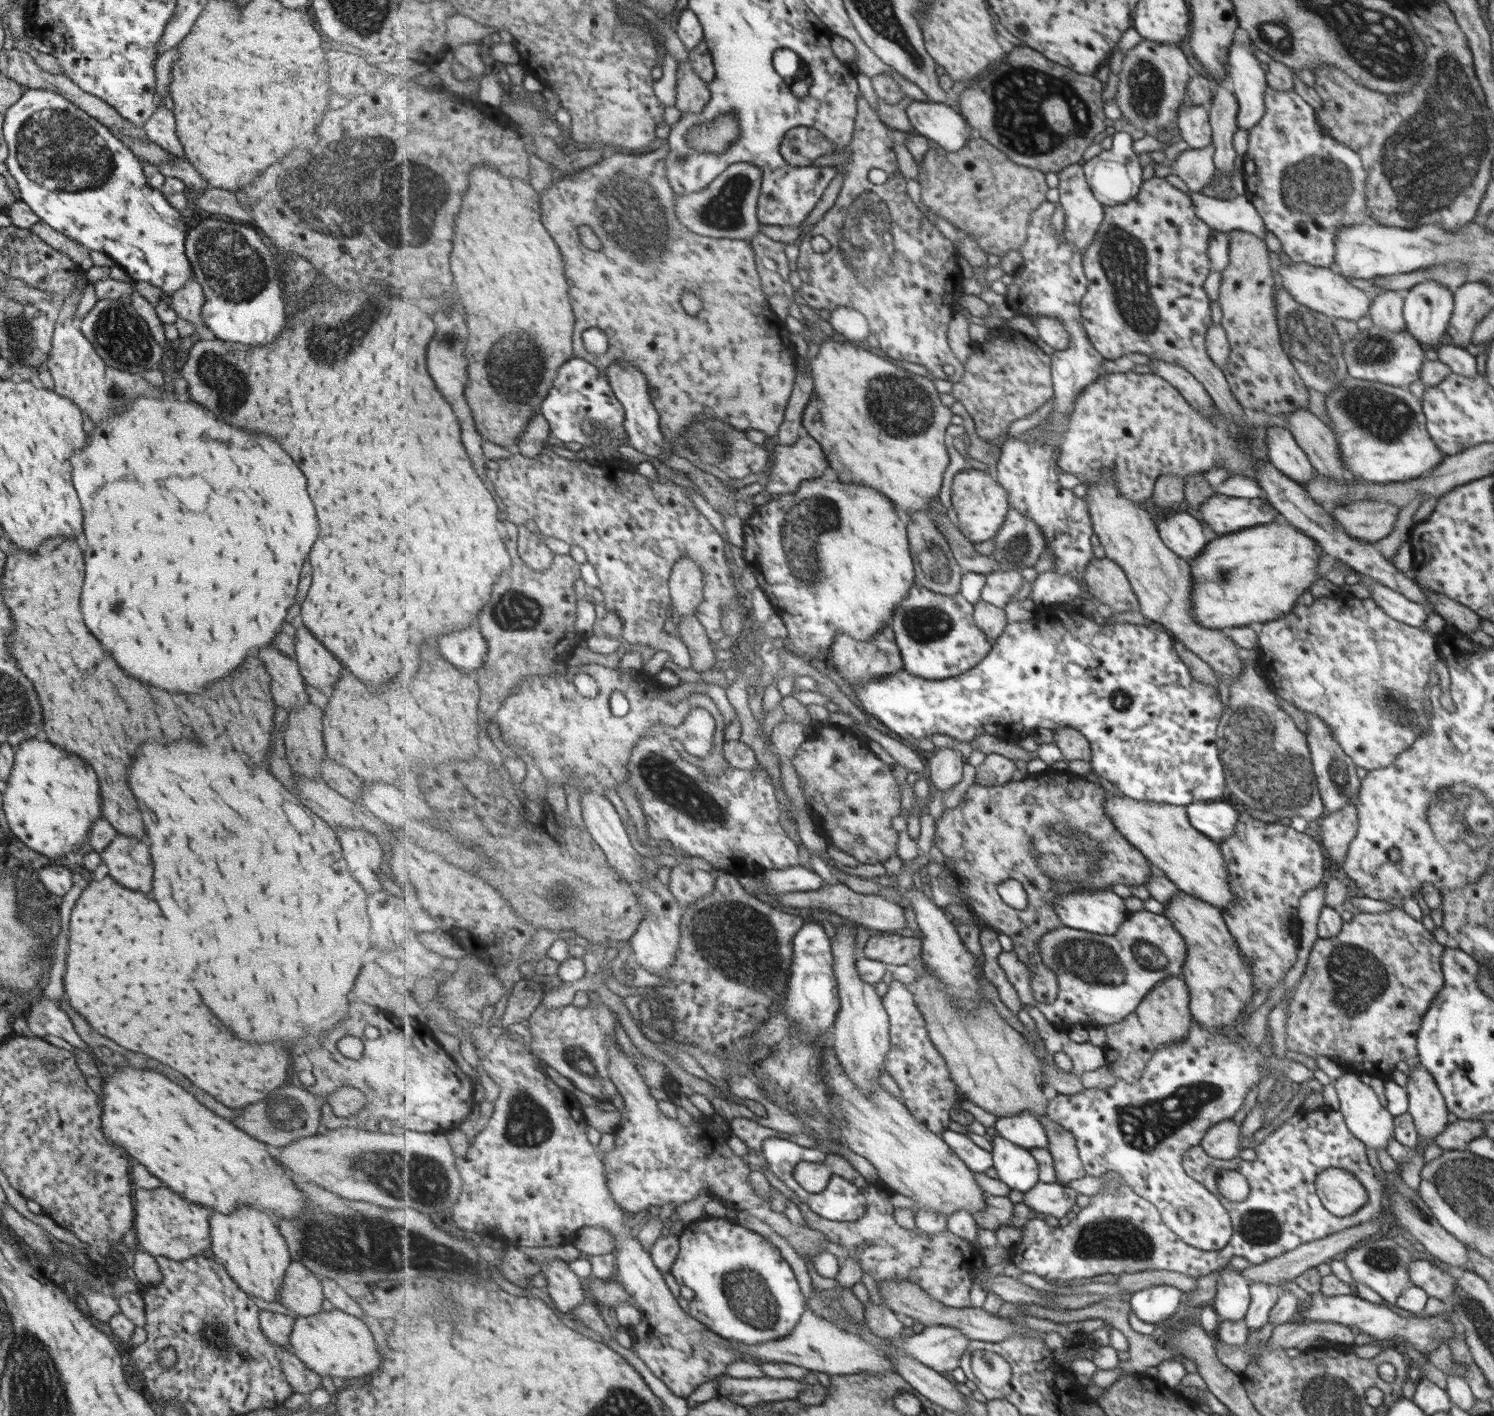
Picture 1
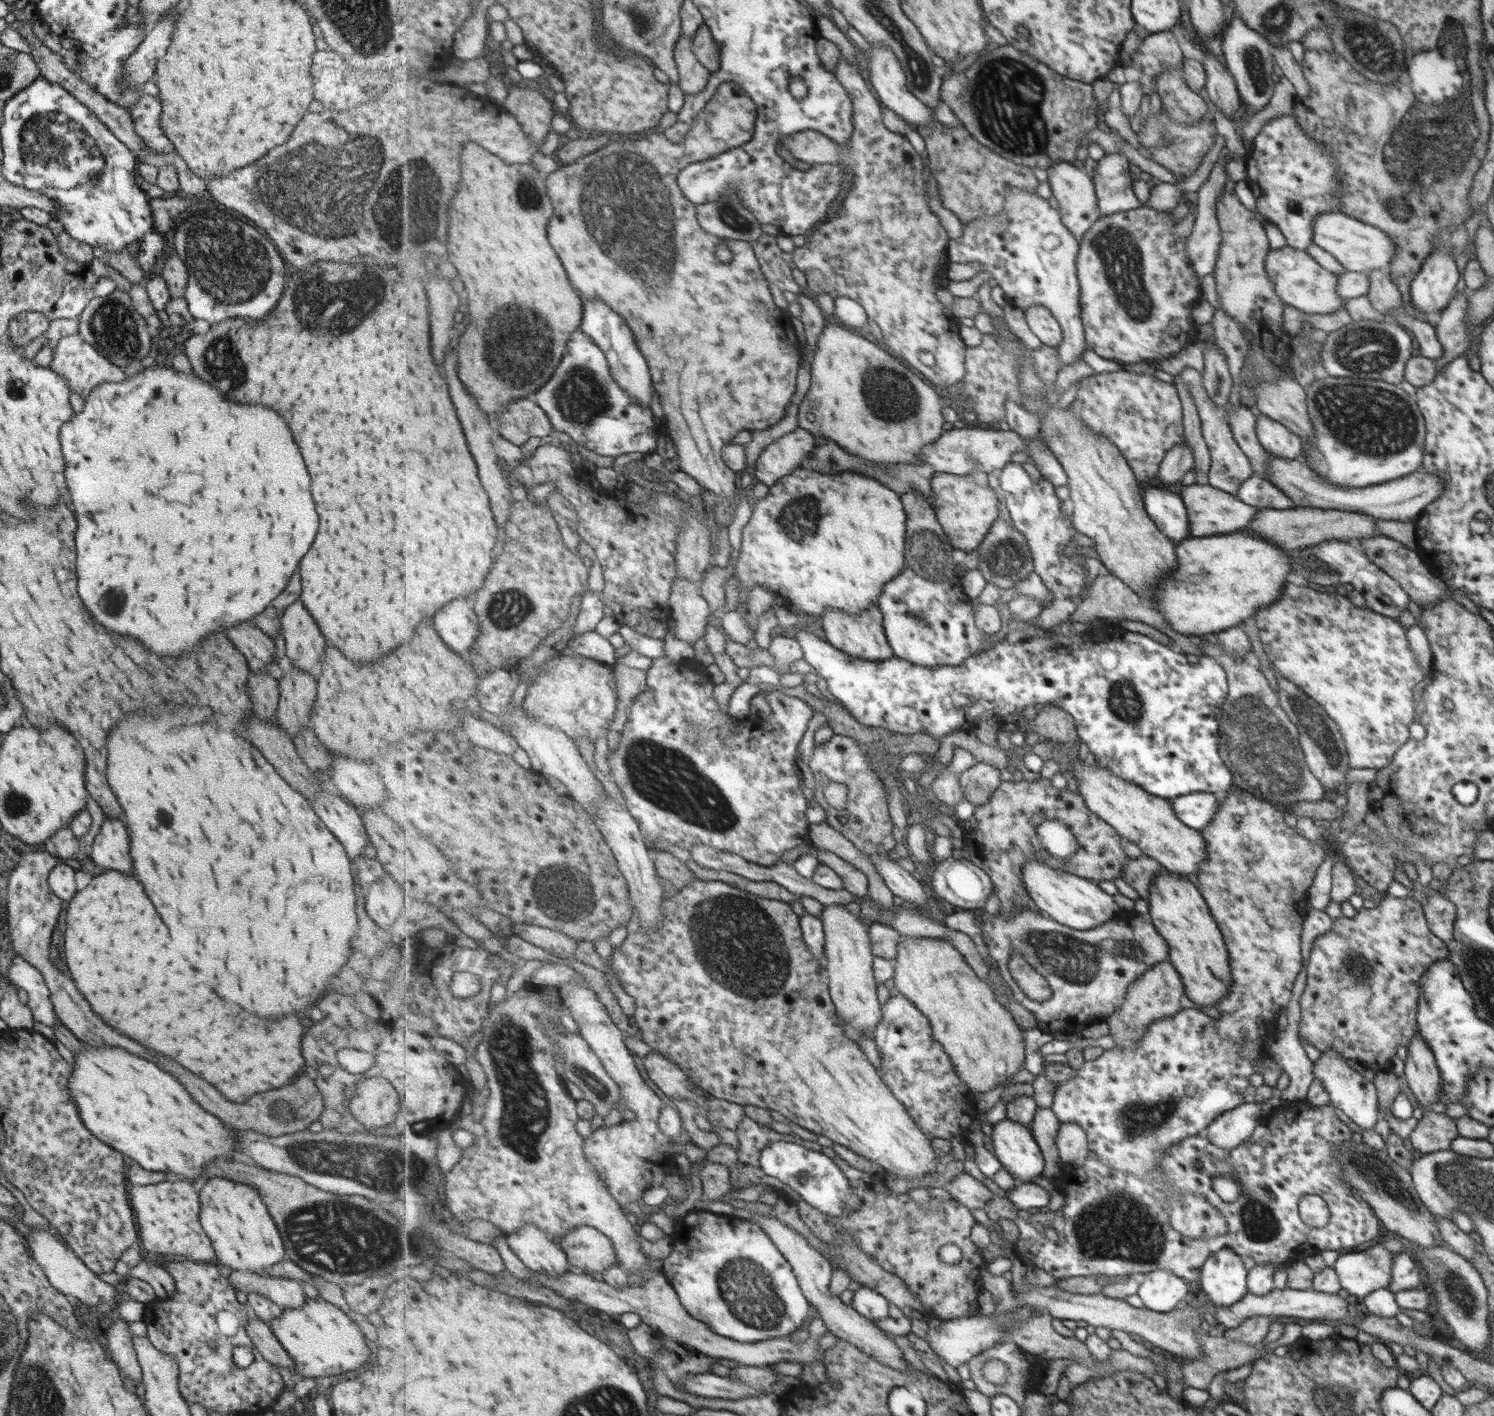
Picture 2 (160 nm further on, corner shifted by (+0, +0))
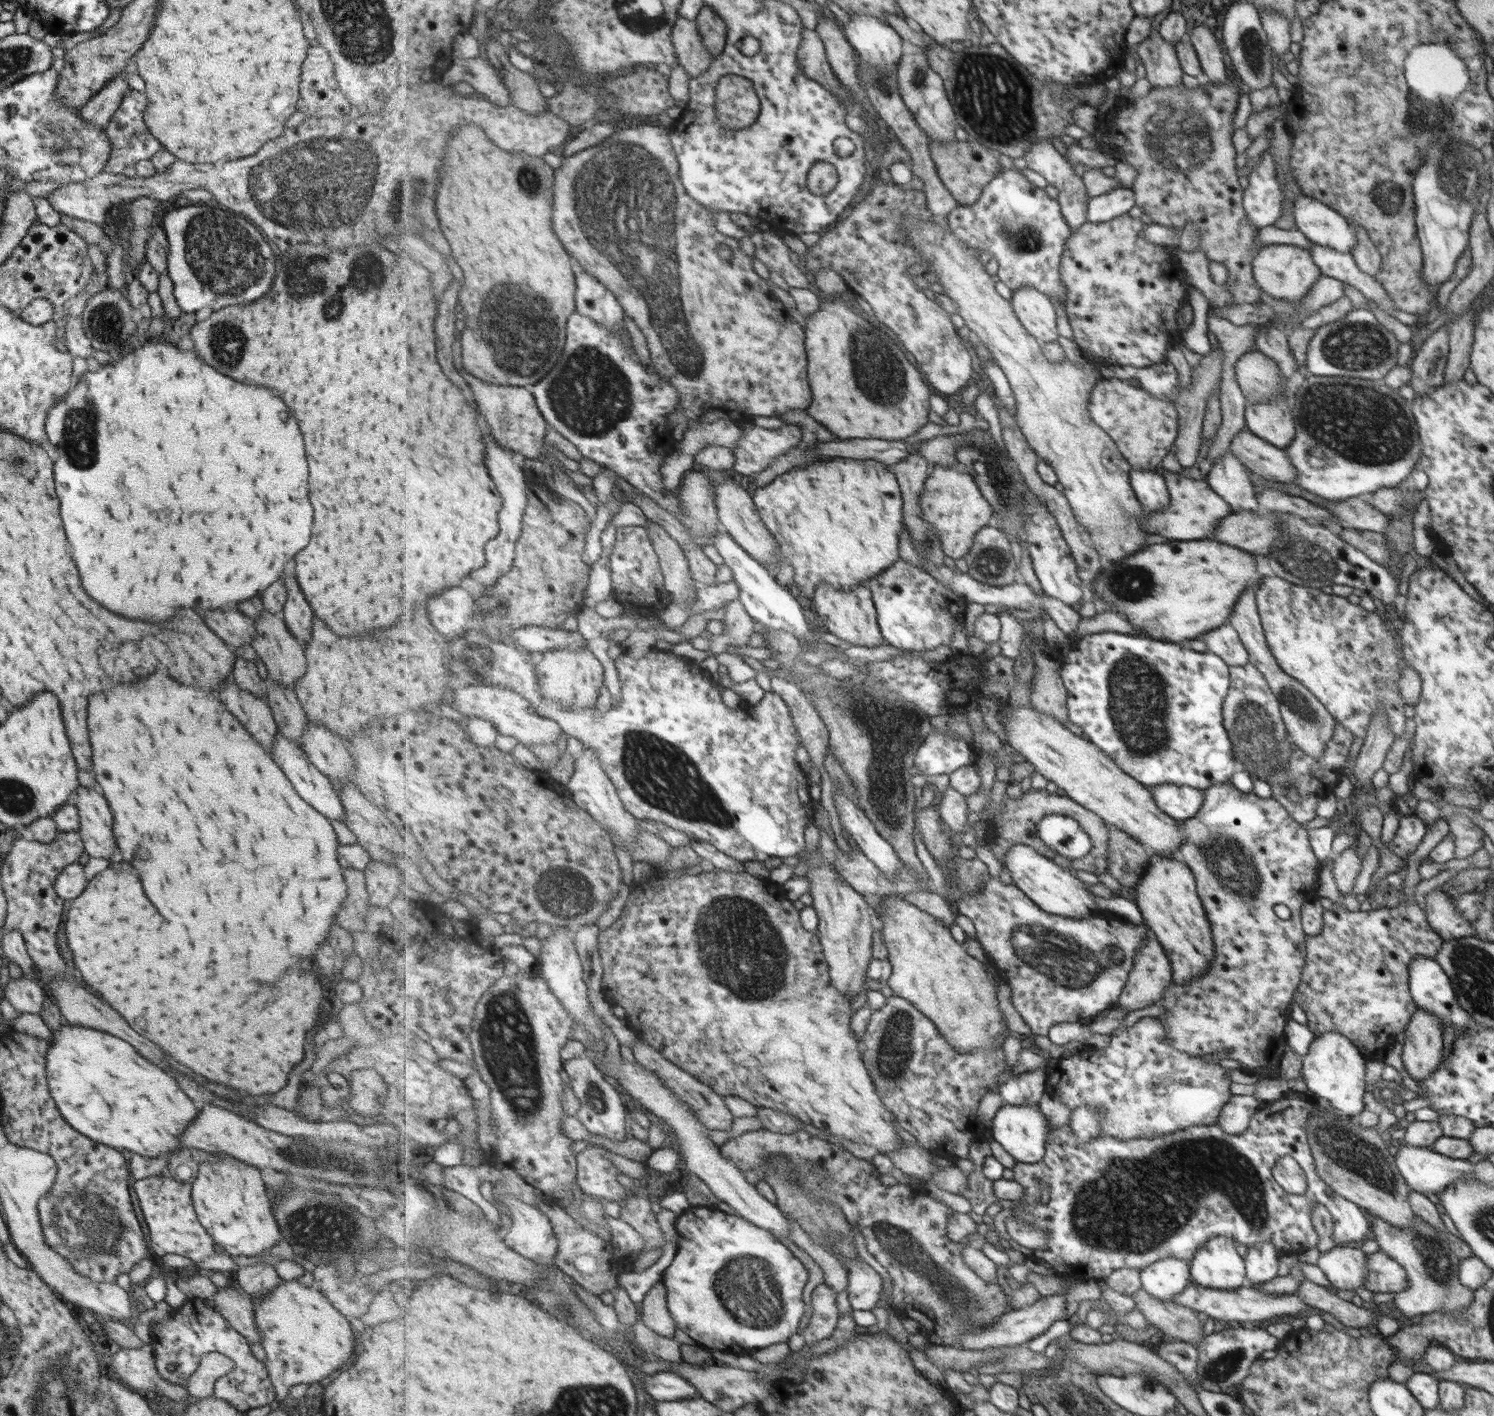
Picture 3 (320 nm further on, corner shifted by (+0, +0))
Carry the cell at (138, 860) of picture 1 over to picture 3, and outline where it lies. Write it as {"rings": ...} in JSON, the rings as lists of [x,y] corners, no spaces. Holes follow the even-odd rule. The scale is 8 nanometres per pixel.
{"rings":[[[77,785],[73,800],[79,817],[78,833],[83,850],[89,857],[109,858],[117,847],[112,835],[111,811],[103,795],[93,789]]]}

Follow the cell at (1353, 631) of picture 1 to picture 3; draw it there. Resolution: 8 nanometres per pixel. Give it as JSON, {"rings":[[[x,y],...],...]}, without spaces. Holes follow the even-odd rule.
{"rings":[[[1275,576],[1262,577],[1254,592],[1256,610],[1261,610],[1260,622],[1265,622],[1264,638],[1269,638],[1269,649],[1277,654],[1280,669],[1297,679],[1328,709],[1337,723],[1343,725],[1353,736],[1364,738],[1371,718],[1377,709],[1383,709],[1390,731],[1401,736],[1405,716],[1404,702],[1398,691],[1401,672],[1401,656],[1397,635],[1386,627],[1384,621],[1373,611],[1363,610],[1360,605],[1349,604],[1345,597],[1325,594],[1317,588],[1296,586]]]}

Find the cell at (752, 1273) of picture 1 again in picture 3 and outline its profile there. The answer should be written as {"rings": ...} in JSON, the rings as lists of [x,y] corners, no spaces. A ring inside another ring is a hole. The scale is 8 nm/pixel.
{"rings":[[[715,1207],[687,1208],[675,1223],[677,1253],[663,1273],[668,1307],[676,1327],[697,1343],[729,1353],[746,1354],[797,1334],[805,1316],[803,1290],[809,1280],[805,1264],[770,1231]]]}

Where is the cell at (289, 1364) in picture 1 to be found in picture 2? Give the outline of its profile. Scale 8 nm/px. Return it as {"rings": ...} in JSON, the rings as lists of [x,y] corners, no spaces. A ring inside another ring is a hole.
{"rings":[[[256,1316],[247,1317],[244,1331],[249,1337],[251,1344],[256,1348],[256,1351],[267,1362],[270,1362],[272,1365],[281,1366],[281,1368],[287,1368],[293,1378],[296,1378],[296,1374],[292,1370],[292,1360],[279,1342],[277,1342],[267,1323],[264,1323]]]}

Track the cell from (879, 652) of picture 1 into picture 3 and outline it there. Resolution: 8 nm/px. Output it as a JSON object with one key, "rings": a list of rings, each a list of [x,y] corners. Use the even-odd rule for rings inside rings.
{"rings":[[[867,585],[849,590],[837,589],[833,586],[817,586],[812,602],[815,612],[821,616],[821,623],[831,634],[849,643],[850,646],[871,649],[886,643],[880,629],[876,602],[873,600],[872,590]]]}

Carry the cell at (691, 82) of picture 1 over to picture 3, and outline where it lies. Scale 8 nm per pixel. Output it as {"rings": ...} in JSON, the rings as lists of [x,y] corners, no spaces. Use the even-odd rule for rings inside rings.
{"rings":[[[679,17],[671,30],[678,61],[687,69],[691,78],[707,71],[713,58],[703,44],[698,22]]]}

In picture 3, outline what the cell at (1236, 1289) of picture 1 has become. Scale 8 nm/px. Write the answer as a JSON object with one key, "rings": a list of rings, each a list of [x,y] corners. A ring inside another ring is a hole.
{"rings":[[[1213,1237],[1212,1240],[1204,1242],[1203,1246],[1196,1250],[1195,1256],[1188,1264],[1191,1283],[1197,1283],[1210,1289],[1235,1290],[1245,1284],[1245,1275],[1243,1272],[1243,1260],[1235,1252],[1235,1244],[1232,1238]]]}

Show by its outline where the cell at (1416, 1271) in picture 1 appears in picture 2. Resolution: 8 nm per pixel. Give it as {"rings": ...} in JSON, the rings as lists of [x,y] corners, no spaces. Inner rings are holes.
{"rings":[[[1393,1253],[1391,1278],[1386,1286],[1391,1292],[1405,1289],[1422,1288],[1425,1276],[1421,1266],[1407,1253]]]}

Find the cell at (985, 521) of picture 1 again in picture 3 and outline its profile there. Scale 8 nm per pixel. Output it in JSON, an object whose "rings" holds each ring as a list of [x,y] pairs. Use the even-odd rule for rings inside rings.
{"rings":[[[955,465],[932,466],[919,499],[923,519],[929,525],[933,524],[933,531],[939,535],[945,555],[952,559],[964,558],[971,552],[977,534],[987,527],[995,512],[989,500],[983,498],[983,491],[975,484],[973,475],[961,472]]]}

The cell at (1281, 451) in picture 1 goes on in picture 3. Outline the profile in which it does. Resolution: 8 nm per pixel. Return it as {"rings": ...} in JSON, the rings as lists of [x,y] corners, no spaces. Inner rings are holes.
{"rings":[[[1275,399],[1268,403],[1246,404],[1244,426],[1261,440],[1285,450],[1296,434],[1289,400]]]}

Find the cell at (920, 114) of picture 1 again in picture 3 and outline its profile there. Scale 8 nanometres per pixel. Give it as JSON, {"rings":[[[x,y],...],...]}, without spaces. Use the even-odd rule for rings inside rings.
{"rings":[[[848,15],[849,21],[844,26],[845,35],[856,48],[858,56],[867,66],[871,66],[871,70],[879,70],[879,74],[895,74],[903,56],[904,41],[897,30],[873,15]]]}

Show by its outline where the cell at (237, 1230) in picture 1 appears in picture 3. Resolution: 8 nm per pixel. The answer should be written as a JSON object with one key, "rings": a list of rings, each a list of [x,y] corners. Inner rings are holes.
{"rings":[[[216,1152],[214,1161],[201,1161],[196,1166],[196,1177],[190,1182],[190,1197],[196,1219],[211,1236],[214,1244],[230,1256],[251,1256],[273,1246],[281,1237],[278,1224],[272,1216],[271,1202],[257,1167],[245,1164],[225,1153]]]}

